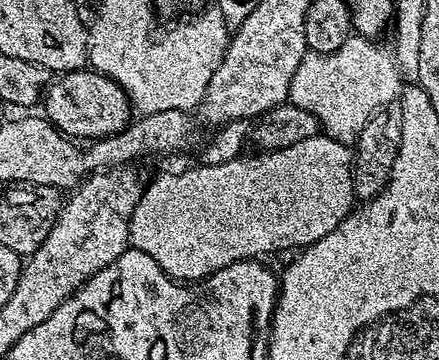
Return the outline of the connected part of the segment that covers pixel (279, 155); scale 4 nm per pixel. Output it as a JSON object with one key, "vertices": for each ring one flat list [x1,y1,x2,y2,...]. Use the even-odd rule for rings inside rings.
{"vertices":[[349,36,345,40,345,44,334,51,332,54,317,54,309,52,301,60,301,65,297,68,297,72,293,76,293,84,290,85,290,103,295,104,307,112,311,112,319,120,320,127,331,138,318,136,311,141,293,144,284,150,272,150,270,152,260,153,260,158,247,158,248,156,240,156,230,160,225,164,215,164,213,166,205,166,195,164,192,170,183,170,180,174,163,174,160,178,149,182,147,189,144,191,143,199,139,202,139,208,135,215,131,218,131,240,130,245,136,250,145,252,145,256,153,256,153,260,158,266,174,278,184,284,195,284,200,280,209,278,218,270,223,270,229,264,234,262,246,262,248,260,259,260,264,256,262,254,275,254,278,250,295,250,302,251,304,248,317,244,317,240,321,240,323,236,329,236,329,232,344,222,356,205,357,199,355,189,353,188,353,180,355,179,355,164,353,161,353,150,350,145,358,141,359,134,367,126,372,118,376,117,387,105,394,103,398,99,401,91,404,89,405,82,399,79,399,70,395,67,395,62,391,59,391,54,387,50,379,47,378,41,365,38,362,36]]}

